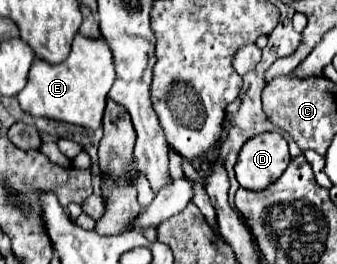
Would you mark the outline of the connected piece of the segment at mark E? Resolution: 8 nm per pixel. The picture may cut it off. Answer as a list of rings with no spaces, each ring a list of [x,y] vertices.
[[[78,34],[72,42],[70,56],[62,64],[52,66],[44,60],[34,60],[28,74],[28,84],[18,94],[18,102],[20,108],[34,118],[50,118],[96,130],[102,126],[106,94],[112,82],[114,82],[114,62],[108,44],[102,38],[92,40]]]

